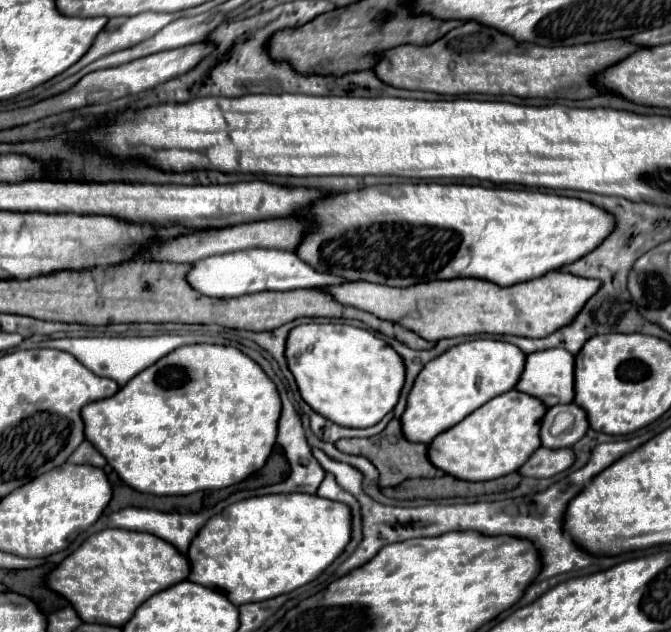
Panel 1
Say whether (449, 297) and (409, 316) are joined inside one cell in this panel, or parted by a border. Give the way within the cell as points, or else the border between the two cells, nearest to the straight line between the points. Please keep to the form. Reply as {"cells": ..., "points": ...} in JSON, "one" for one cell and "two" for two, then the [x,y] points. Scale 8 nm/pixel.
{"cells":"one","points":[[411,298]]}

